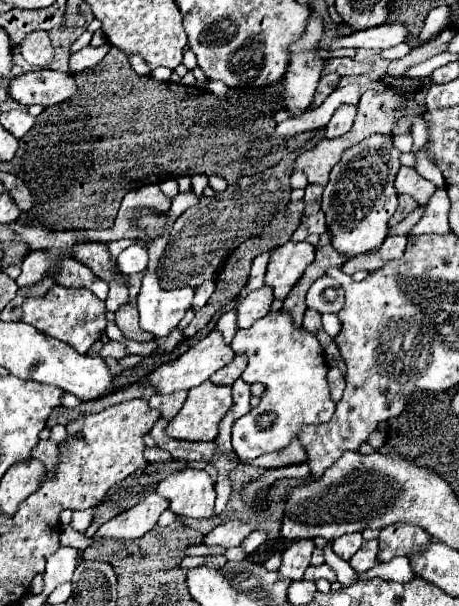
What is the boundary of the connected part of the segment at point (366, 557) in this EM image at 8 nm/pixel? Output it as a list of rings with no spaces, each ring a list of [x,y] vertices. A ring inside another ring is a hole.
[[[369,539],[369,541],[363,541],[361,549],[351,557],[349,565],[361,573],[361,571],[369,571],[373,569],[375,565],[379,565],[381,561],[377,559],[377,551],[379,551],[379,541],[377,539]]]

